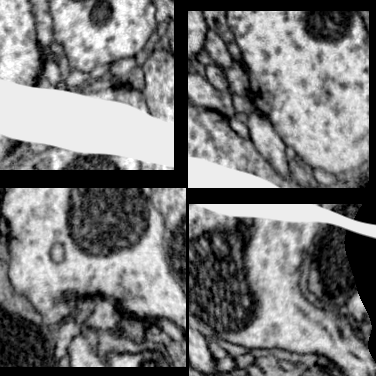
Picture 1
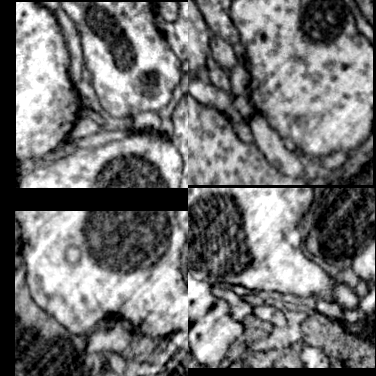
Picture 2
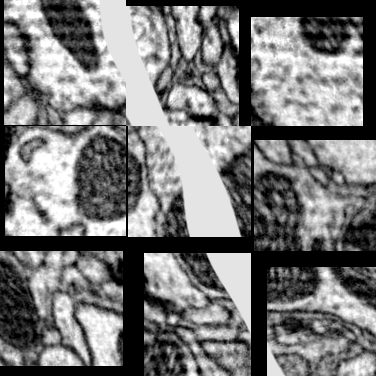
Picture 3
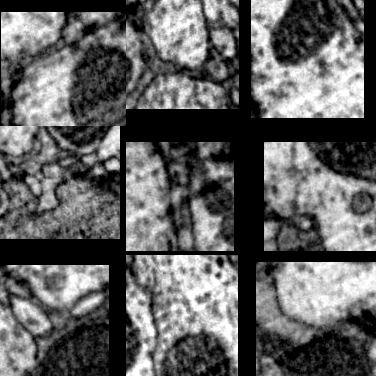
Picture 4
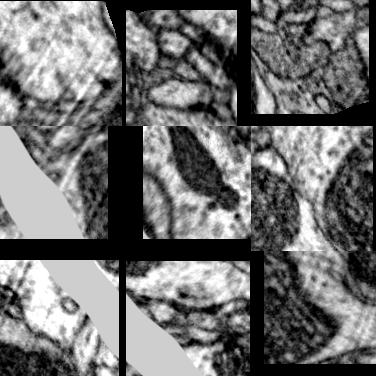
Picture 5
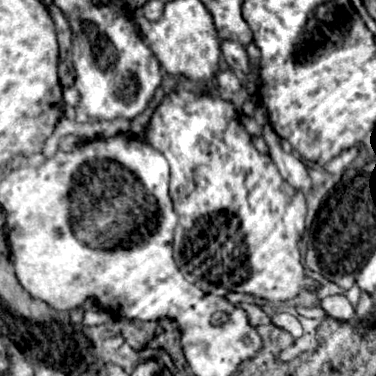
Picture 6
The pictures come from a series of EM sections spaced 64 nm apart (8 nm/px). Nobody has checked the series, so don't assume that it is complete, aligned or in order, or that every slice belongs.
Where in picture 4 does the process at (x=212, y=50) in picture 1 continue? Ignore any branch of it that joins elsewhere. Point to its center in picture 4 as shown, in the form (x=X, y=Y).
(x=222, y=40)

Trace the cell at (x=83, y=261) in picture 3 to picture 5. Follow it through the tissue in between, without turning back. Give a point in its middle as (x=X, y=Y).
(x=163, y=311)

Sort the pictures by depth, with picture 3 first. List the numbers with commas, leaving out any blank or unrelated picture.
3, 5, 1, 2, 6, 4

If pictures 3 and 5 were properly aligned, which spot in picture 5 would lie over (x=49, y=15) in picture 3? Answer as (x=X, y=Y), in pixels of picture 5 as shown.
(x=179, y=163)

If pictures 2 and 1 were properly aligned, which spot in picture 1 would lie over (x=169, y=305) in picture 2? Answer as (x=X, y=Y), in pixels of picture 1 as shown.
(x=152, y=291)

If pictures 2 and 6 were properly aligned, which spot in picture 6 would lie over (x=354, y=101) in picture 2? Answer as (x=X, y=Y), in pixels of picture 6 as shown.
(x=354, y=104)

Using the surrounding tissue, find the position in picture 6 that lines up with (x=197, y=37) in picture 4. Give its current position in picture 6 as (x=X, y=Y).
(x=212, y=50)

